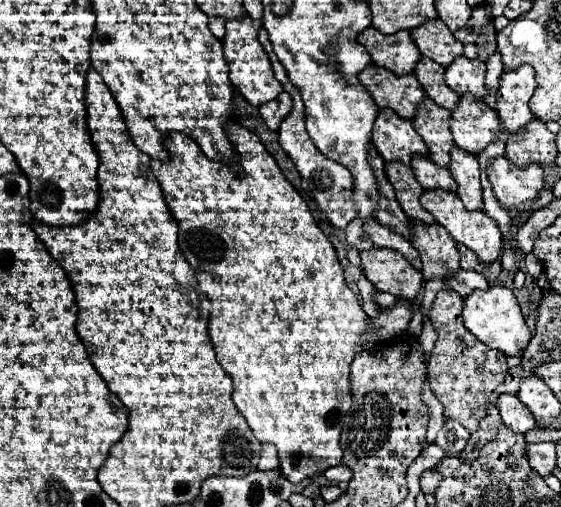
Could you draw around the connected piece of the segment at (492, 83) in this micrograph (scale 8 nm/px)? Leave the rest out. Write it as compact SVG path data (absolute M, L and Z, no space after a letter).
M495 51L495 53L486 62L486 68L485 84L488 92L484 101L489 105L489 107L496 110L496 92L499 87L499 78L503 73L501 55L497 51Z

